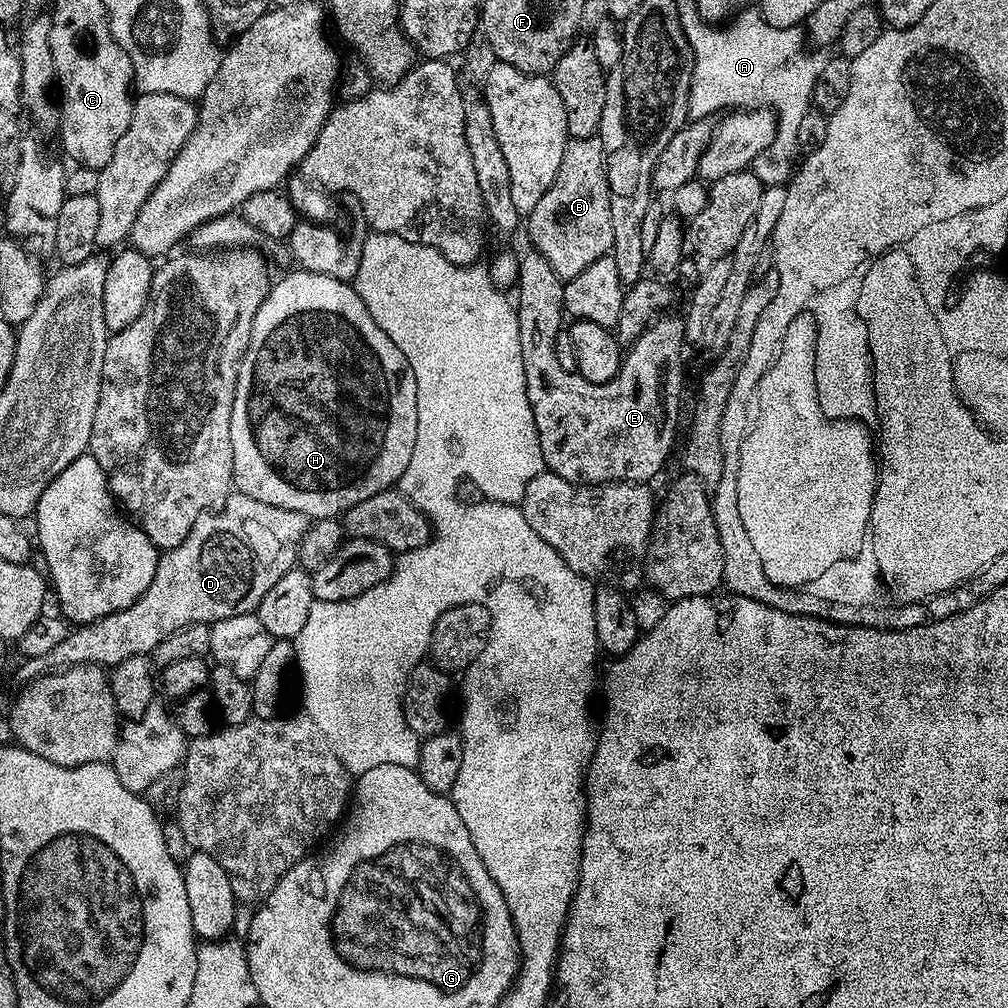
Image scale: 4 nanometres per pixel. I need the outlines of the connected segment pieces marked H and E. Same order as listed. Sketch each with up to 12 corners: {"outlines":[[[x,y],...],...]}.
{"outlines":[[[351,283],[269,287],[232,479],[316,520],[399,485],[418,386]],[[521,255],[514,300],[545,469],[652,482],[684,392],[657,315],[605,384],[562,370],[565,281]]]}

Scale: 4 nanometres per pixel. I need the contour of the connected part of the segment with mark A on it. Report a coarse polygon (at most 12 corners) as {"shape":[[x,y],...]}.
{"shape":[[756,10],[688,32],[692,120],[757,107],[806,45]]}

